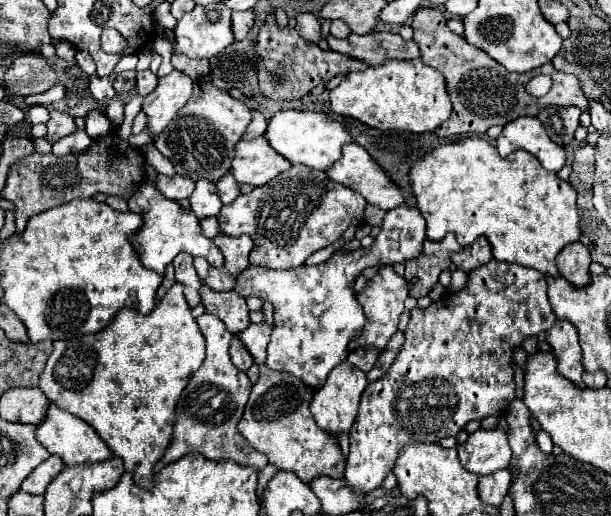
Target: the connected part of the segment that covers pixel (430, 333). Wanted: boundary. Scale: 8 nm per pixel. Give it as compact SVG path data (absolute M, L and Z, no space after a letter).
M491 259L487 265L481 265L477 271L471 271L469 273L469 283L461 289L461 291L455 291L455 293L447 293L445 297L441 297L439 301L433 301L427 309L419 309L415 307L411 311L411 319L409 319L409 325L405 329L405 343L401 347L401 351L397 353L393 365L389 367L387 375L375 383L369 383L367 389L363 391L363 399L361 399L361 405L359 405L359 415L355 419L355 425L353 425L353 431L349 433L349 439L351 439L351 445L349 445L349 457L347 457L347 465L345 465L345 481L347 485L351 487L353 493L371 493L375 489L379 489L383 485L383 479L391 473L393 469L393 463L397 459L397 451L409 443L409 441L415 441L415 443L437 443L439 439L443 437L455 437L469 421L481 421L489 415L501 415L507 407L507 403L511 399L515 399L515 381L513 381L513 369L511 369L511 349L513 347L521 347L521 341L529 335L537 335L545 329L549 329L551 325L555 323L555 313L547 301L547 283L545 283L545 277L543 273L535 271L535 269L529 269L529 267L523 267L523 265L511 265L511 263L501 263L497 259Z

